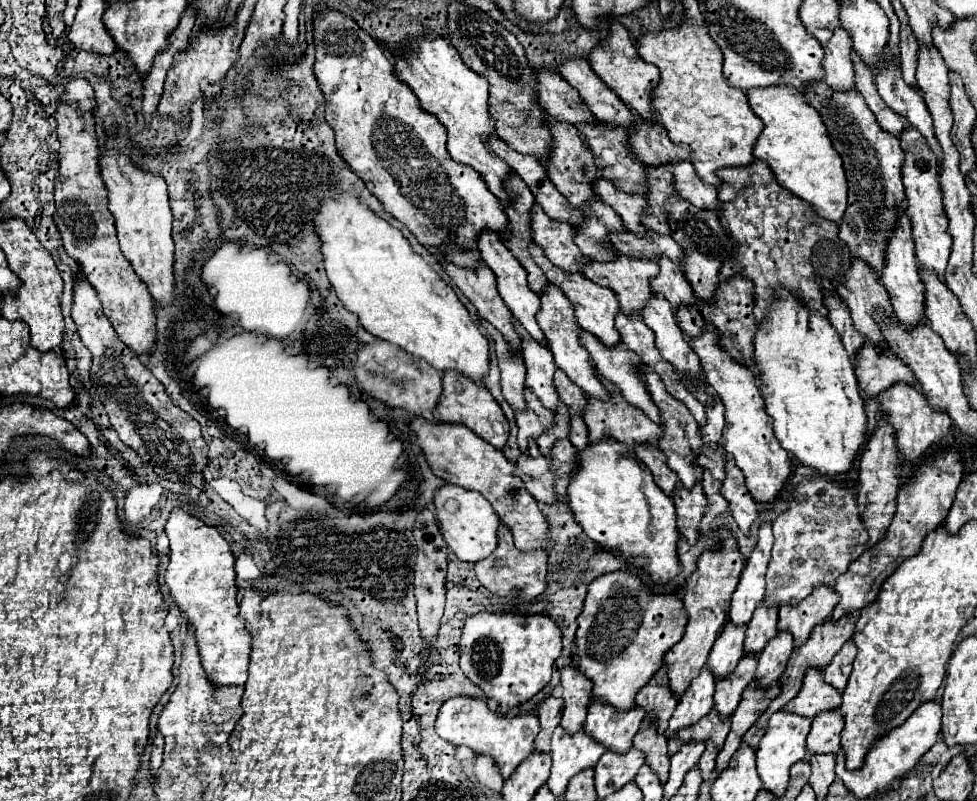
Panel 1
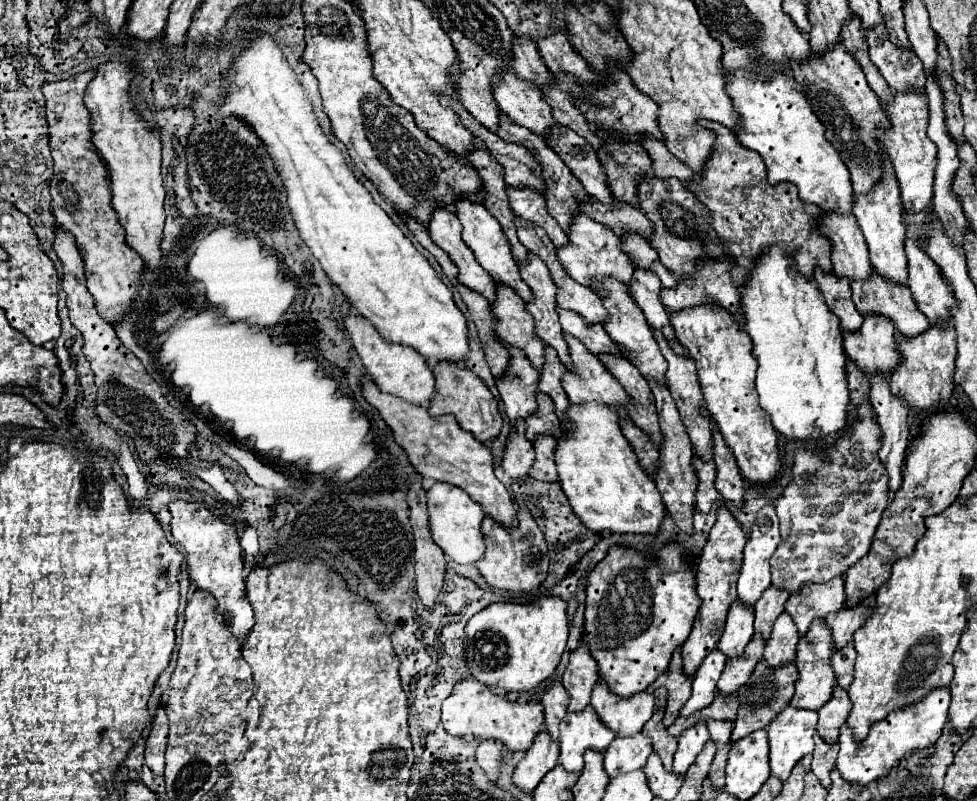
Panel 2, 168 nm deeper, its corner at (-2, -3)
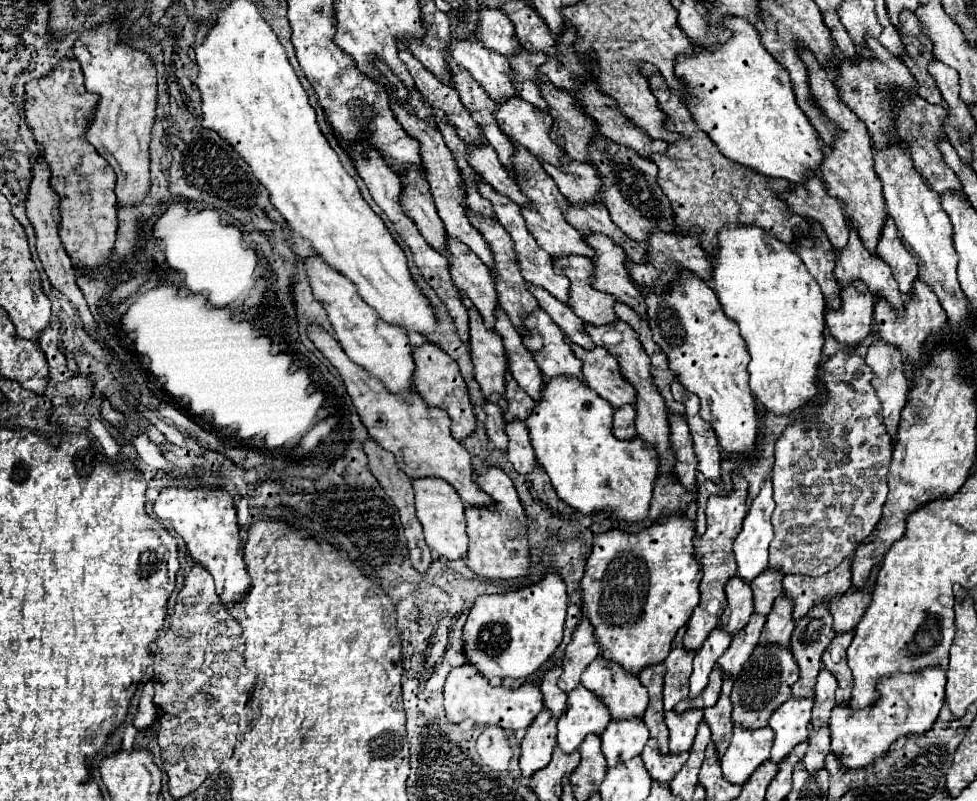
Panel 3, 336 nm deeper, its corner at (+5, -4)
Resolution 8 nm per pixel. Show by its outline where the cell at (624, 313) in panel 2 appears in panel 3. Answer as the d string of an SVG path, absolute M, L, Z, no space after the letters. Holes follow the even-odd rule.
M561 257L559 261L553 259L553 267L555 267L555 273L559 275L565 275L569 277L571 281L571 299L569 299L569 307L589 325L613 325L617 321L617 315L615 315L615 297L613 295L607 295L607 293L601 293L597 291L593 285L591 285L591 279L593 279L593 269L595 265L591 263L591 259L587 257Z

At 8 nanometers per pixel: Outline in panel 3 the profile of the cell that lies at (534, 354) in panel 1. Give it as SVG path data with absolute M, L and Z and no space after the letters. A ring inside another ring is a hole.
M449 237L449 251L451 251L451 275L455 285L473 301L479 309L487 329L495 325L495 309L497 309L497 289L493 275L483 261L467 249L461 241Z

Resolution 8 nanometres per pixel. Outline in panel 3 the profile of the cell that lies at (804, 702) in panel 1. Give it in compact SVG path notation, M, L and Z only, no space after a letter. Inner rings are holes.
M819 605L803 617L793 631L791 637L791 653L799 665L801 677L793 685L793 697L805 699L815 693L815 679L819 675L819 669L823 669L821 655L835 637L833 633L833 617L827 609L827 605Z

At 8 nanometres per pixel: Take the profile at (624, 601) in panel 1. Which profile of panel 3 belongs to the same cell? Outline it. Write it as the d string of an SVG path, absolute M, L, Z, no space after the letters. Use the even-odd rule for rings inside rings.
M685 515L661 517L653 527L641 533L607 531L595 535L593 551L585 565L585 577L581 579L581 591L587 619L595 629L595 641L603 659L613 661L635 675L649 665L665 661L675 633L689 621L693 609L699 605L697 587L701 581L701 565L695 559L693 537L695 525Z

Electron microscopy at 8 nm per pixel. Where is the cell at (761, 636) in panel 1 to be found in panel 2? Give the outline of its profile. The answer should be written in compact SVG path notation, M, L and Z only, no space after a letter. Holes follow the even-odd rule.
M766 588L764 594L760 596L760 600L754 604L754 610L756 610L756 622L754 622L754 628L756 632L760 632L766 640L770 638L770 632L772 632L772 624L774 620L784 612L784 602L788 600L788 592L782 592L780 588Z

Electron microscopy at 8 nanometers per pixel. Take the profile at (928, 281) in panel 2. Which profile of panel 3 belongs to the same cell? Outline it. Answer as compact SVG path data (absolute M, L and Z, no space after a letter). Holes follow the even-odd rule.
M887 217L885 229L881 233L881 241L877 245L877 255L891 267L895 281L899 283L899 291L905 299L913 295L913 283L917 279L917 257L903 245L897 235L895 223Z

